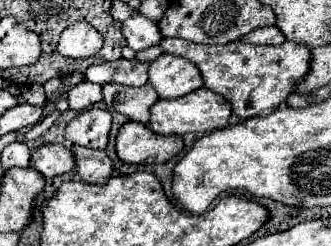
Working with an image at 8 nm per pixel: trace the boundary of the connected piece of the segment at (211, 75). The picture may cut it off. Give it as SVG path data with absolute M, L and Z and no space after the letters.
M163 38L159 44L166 53L184 57L198 66L204 78L204 86L226 96L232 110L242 120L270 114L296 90L296 84L310 70L312 50L306 44L284 42L280 46L254 46L244 42L222 45L206 45L188 42L180 38Z

